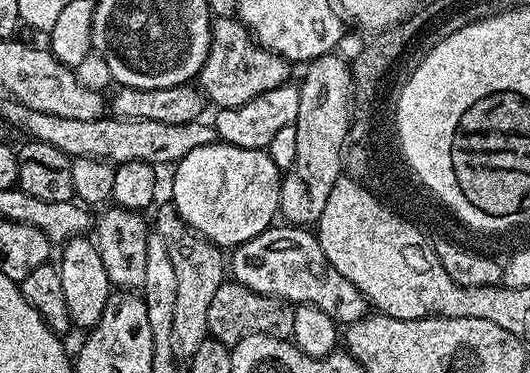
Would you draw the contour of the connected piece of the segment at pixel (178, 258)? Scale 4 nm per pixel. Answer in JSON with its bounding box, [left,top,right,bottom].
[155,201,227,357]

